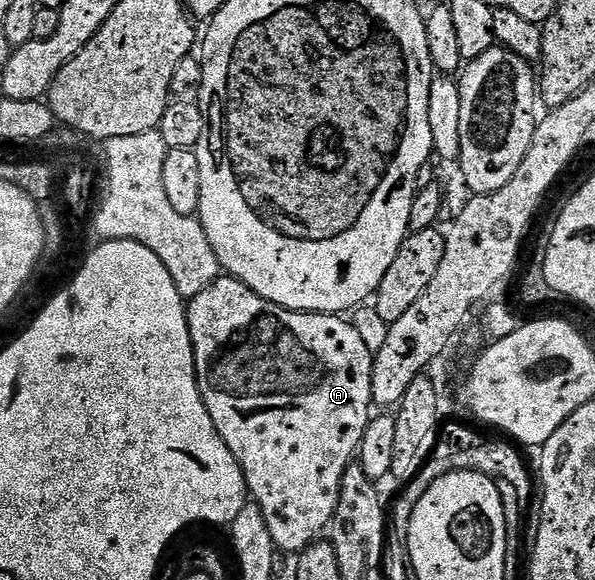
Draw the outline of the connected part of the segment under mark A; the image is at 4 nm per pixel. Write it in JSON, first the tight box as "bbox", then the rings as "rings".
{"bbox":[186,276,374,556],"rings":[[[229,276],[218,277],[211,286],[204,288],[204,292],[189,299],[186,319],[188,332],[192,336],[194,371],[198,377],[198,391],[204,400],[204,408],[208,408],[208,416],[212,416],[212,424],[216,424],[216,432],[222,437],[232,456],[236,456],[244,472],[249,497],[262,510],[264,524],[268,526],[268,536],[272,536],[275,551],[282,553],[283,550],[291,556],[297,555],[321,535],[318,534],[321,530],[323,533],[329,527],[332,516],[336,512],[344,472],[355,461],[358,446],[370,423],[374,406],[372,396],[374,351],[364,345],[364,340],[360,340],[360,332],[356,332],[353,321],[336,314],[311,314],[300,310],[285,310],[283,306],[277,306],[267,298],[261,298],[239,278]]]}

